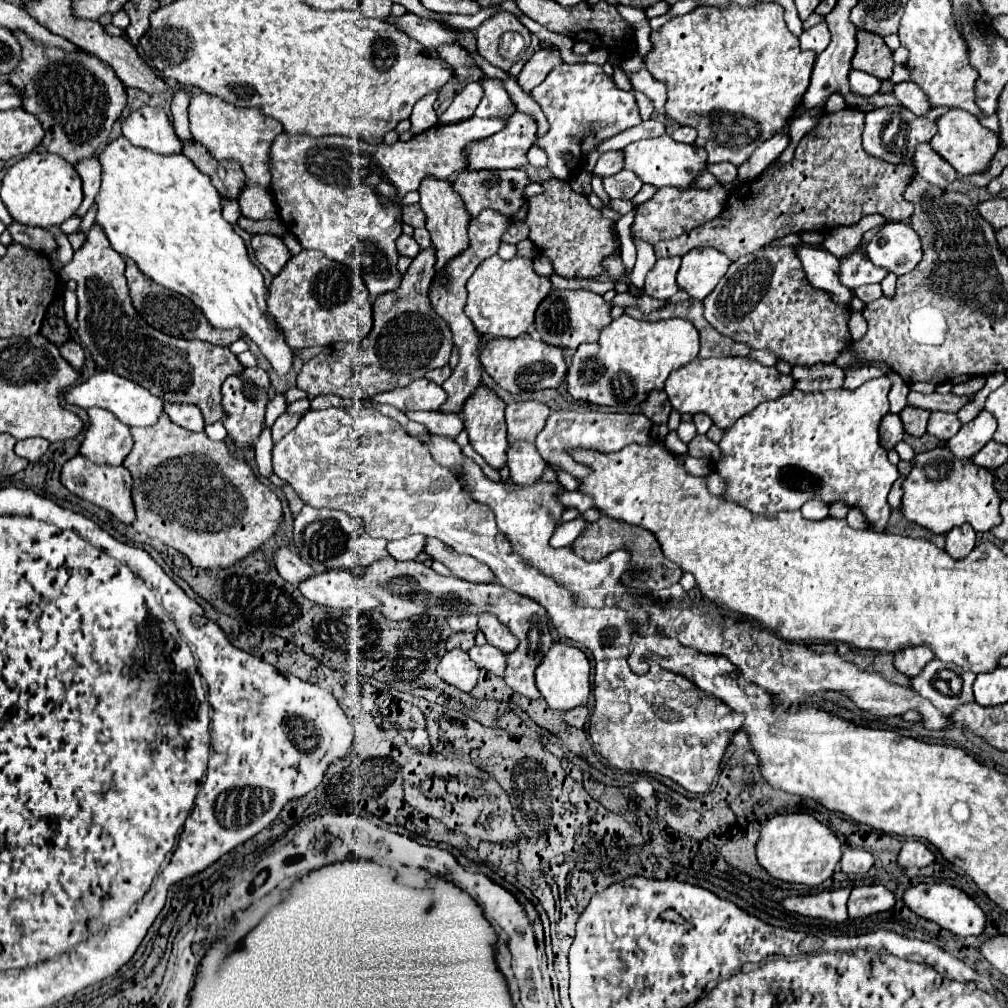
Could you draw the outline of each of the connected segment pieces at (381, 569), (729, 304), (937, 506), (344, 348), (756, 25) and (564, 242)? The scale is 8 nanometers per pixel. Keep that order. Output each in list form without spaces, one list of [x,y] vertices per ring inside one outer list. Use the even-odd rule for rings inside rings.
[[[386,556],[378,562],[374,562],[366,572],[364,578],[370,582],[372,594],[382,602],[378,608],[386,618],[390,620],[404,620],[410,616],[422,616],[430,614],[436,618],[448,618],[454,614],[494,614],[502,624],[514,632],[514,636],[520,640],[518,648],[508,654],[508,666],[506,666],[506,684],[528,698],[538,698],[540,692],[534,684],[534,672],[546,652],[552,648],[554,640],[550,636],[548,628],[548,612],[532,598],[518,596],[516,592],[510,592],[508,588],[502,588],[498,582],[490,584],[474,584],[460,580],[456,576],[440,576],[432,568],[412,560],[412,562],[398,562],[392,556]],[[386,582],[386,584],[384,584]],[[402,582],[402,584],[392,584]]]
[[[762,248],[754,254],[746,254],[732,262],[728,272],[716,284],[716,288],[706,296],[704,318],[724,336],[750,346],[752,350],[772,352],[778,360],[790,366],[812,368],[814,364],[834,364],[842,350],[850,344],[850,306],[834,304],[826,292],[814,288],[802,270],[802,264],[792,248]]]
[[[934,448],[916,454],[914,462],[912,472],[902,484],[902,512],[910,522],[936,534],[944,534],[964,522],[970,522],[976,532],[986,532],[1000,524],[998,508],[1002,498],[994,492],[994,474],[988,468],[978,468],[970,458],[956,458],[948,448]]]
[[[434,248],[420,250],[404,274],[402,286],[394,292],[382,294],[374,300],[374,326],[370,334],[356,342],[336,342],[302,366],[298,374],[298,388],[310,398],[320,394],[336,394],[344,400],[372,398],[380,392],[408,386],[422,378],[428,370],[448,364],[452,350],[452,332],[448,324],[430,308],[428,288],[434,278],[436,252]],[[352,370],[358,370],[354,376]]]
[[[732,2],[724,10],[698,6],[684,16],[672,18],[658,32],[652,32],[650,42],[652,50],[646,54],[646,68],[668,88],[666,114],[698,130],[696,144],[706,148],[708,164],[726,160],[740,166],[762,142],[784,132],[802,104],[816,60],[814,52],[800,50],[798,38],[784,22],[784,8],[776,2],[762,2],[756,8],[740,8]]]
[[[550,178],[542,182],[542,188],[542,194],[528,198],[528,240],[534,242],[534,246],[554,264],[556,274],[566,278],[598,276],[602,272],[602,258],[616,250],[612,220],[602,218],[600,210],[590,206],[588,198],[580,192],[574,192],[568,182]]]

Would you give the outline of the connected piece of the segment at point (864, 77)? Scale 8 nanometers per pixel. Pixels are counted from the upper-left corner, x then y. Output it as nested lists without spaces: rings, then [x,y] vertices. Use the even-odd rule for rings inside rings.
[[[854,68],[850,70],[848,80],[850,80],[850,92],[860,94],[860,96],[870,96],[870,94],[878,92],[880,90],[880,84],[882,84],[876,76],[866,74],[862,70],[854,70]]]

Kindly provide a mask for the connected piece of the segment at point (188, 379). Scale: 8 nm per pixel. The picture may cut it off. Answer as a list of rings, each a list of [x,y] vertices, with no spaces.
[[[98,224],[90,228],[84,246],[74,252],[72,262],[62,268],[62,278],[78,282],[78,334],[100,368],[134,380],[166,402],[196,404],[206,424],[224,418],[220,386],[230,374],[240,372],[242,364],[224,346],[174,338],[146,324],[132,306],[124,278],[124,260],[110,248]]]

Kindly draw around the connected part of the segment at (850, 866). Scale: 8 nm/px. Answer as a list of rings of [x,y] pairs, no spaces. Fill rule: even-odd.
[[[862,848],[844,850],[840,860],[842,872],[848,872],[848,874],[864,874],[870,870],[872,864],[874,864],[874,856]]]

